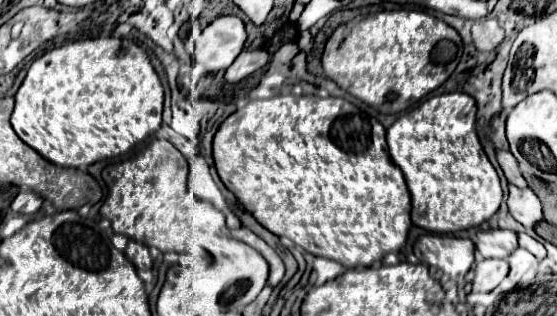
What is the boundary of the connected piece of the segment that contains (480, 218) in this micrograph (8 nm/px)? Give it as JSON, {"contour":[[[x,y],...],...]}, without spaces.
{"contour":[[[445,93],[423,101],[415,111],[401,115],[387,129],[387,143],[391,159],[405,175],[411,193],[411,221],[413,225],[433,233],[455,233],[461,229],[477,227],[487,221],[501,205],[499,175],[487,159],[483,145],[475,131],[475,101],[467,93]]]}

